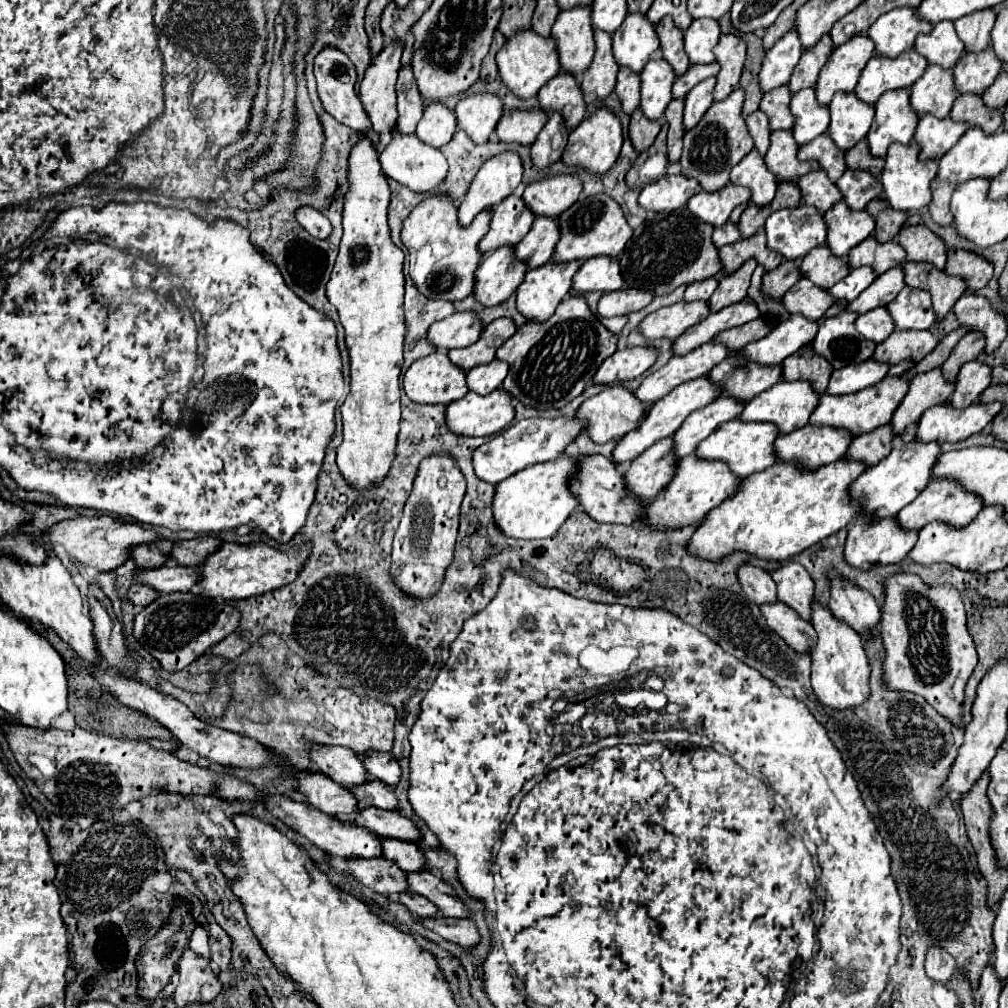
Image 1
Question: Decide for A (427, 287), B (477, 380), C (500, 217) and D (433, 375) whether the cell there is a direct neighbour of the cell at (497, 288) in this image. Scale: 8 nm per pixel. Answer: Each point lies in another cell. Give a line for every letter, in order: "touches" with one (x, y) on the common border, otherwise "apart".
A: touches (474, 275)
B: apart
C: touches (498, 248)
D: apart

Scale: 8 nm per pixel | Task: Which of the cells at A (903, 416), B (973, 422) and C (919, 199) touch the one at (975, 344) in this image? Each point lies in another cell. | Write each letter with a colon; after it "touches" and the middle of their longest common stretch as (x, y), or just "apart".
A: touches (945, 377)
B: apart
C: apart

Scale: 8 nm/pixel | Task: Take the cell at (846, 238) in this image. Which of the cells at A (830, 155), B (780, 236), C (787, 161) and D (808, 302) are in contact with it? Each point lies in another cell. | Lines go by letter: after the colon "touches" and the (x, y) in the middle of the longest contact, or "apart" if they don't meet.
A: apart
B: touches (826, 227)
C: apart
D: apart

